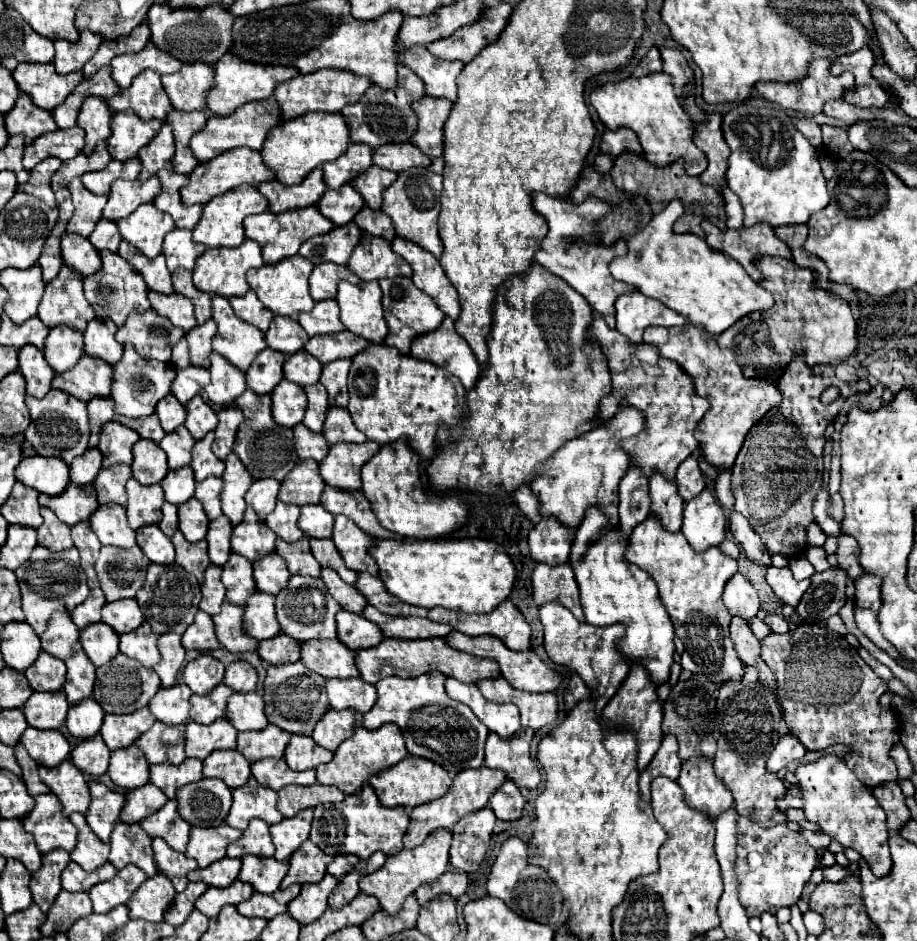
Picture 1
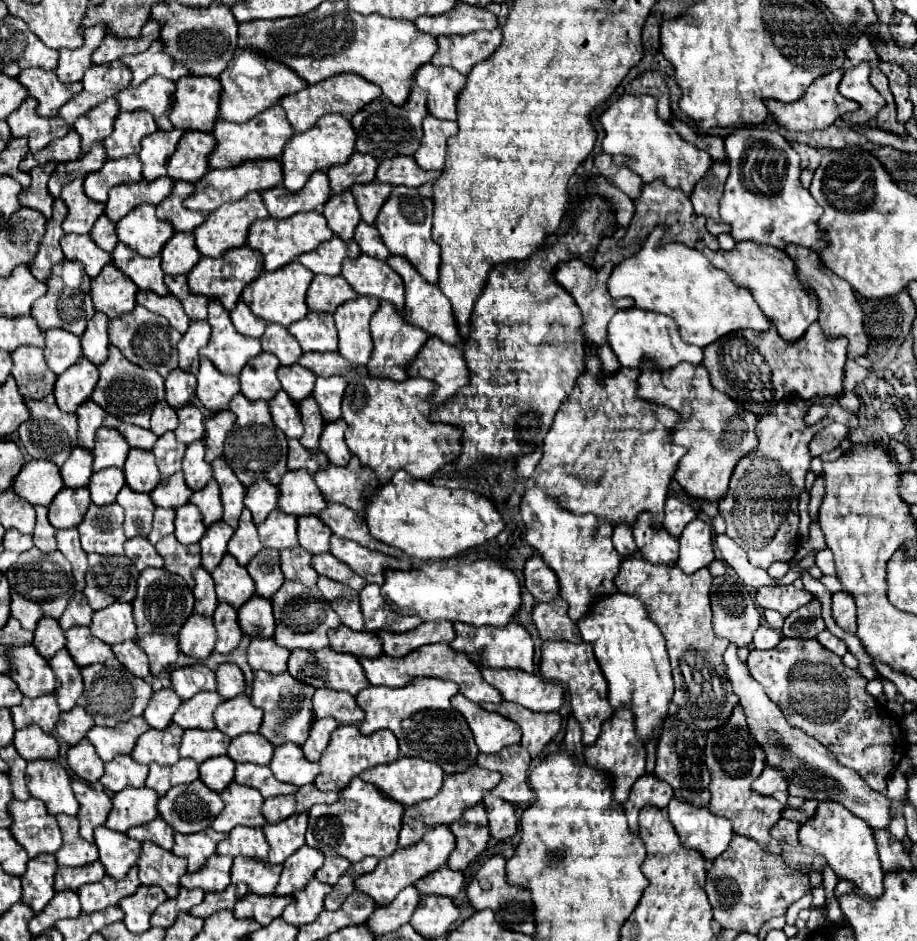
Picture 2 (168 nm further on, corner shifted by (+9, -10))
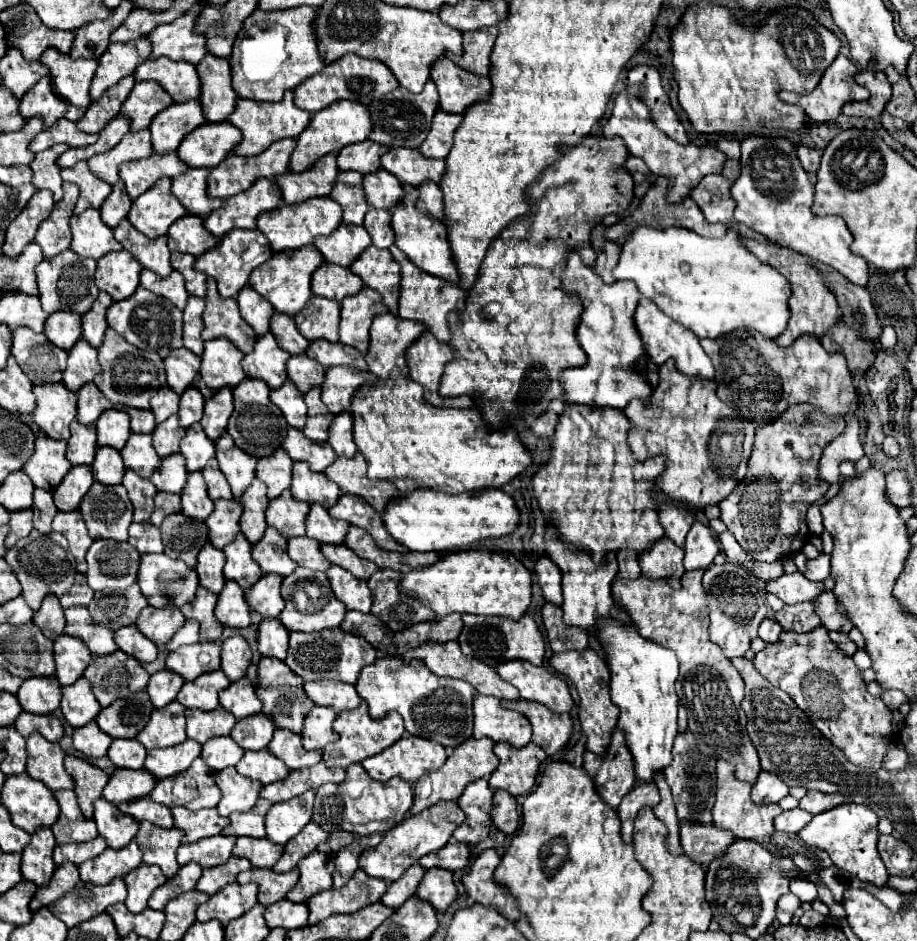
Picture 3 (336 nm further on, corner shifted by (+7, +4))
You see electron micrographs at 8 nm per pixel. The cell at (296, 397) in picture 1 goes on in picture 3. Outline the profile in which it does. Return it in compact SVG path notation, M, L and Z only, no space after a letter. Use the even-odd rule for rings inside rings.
M287 380L281 388L271 390L271 398L273 398L275 406L279 406L281 412L285 414L287 424L297 430L303 430L305 418L307 418L307 406L305 406L303 394L297 390L297 386L293 386L293 382Z

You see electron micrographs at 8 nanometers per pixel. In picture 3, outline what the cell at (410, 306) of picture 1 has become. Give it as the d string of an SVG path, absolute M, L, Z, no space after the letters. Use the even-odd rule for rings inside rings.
M381 314L371 326L371 346L365 354L369 372L377 378L387 378L393 368L407 374L407 348L425 332L419 322L403 320L393 314Z

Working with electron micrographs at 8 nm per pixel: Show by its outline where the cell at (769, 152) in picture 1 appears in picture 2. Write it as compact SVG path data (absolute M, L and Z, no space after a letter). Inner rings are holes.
M741 126L725 138L725 150L731 172L721 198L721 218L731 226L735 242L755 240L775 248L783 248L791 242L811 250L825 246L821 230L817 228L823 208L815 202L809 190L803 188L799 180L799 154L779 132L763 126Z

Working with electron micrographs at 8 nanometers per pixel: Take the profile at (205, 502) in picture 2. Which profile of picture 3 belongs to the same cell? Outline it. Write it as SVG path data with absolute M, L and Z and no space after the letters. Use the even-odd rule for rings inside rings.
M213 458L213 462L209 462L209 466L205 466L203 478L205 478L211 500L219 500L219 498L229 500L231 498L231 486L229 486L225 474L219 470L219 464L215 458Z

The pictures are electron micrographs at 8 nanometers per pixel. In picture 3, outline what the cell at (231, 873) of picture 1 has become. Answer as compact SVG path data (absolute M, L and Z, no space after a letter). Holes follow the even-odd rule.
M213 836L213 838L203 838L199 842L193 844L181 844L177 848L177 862L189 864L189 862L197 862L203 868L211 868L211 866L219 866L225 864L231 856L231 850L235 846L235 836Z

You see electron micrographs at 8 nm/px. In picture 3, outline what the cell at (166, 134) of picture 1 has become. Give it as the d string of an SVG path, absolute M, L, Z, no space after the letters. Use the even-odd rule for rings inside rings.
M183 102L183 104L173 104L167 110L159 112L149 130L153 134L153 150L155 154L167 154L177 150L181 140L195 130L197 126L205 124L207 118L201 110L201 102Z

